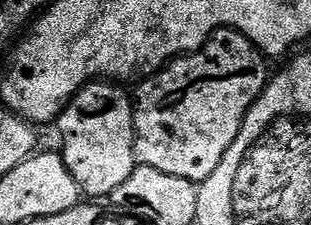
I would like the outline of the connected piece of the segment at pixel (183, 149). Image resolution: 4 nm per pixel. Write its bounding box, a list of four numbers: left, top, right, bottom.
[132,29,268,185]

